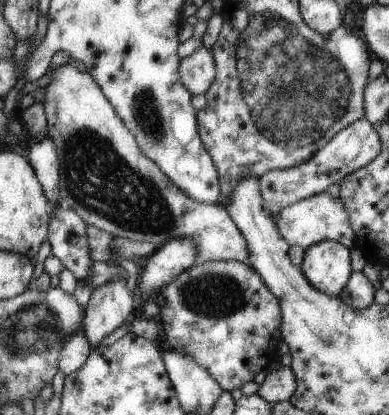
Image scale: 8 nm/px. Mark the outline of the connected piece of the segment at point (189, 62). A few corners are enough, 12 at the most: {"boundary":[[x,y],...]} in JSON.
{"boundary":[[201,45],[182,58],[181,83],[191,95],[209,90],[213,53]]}

